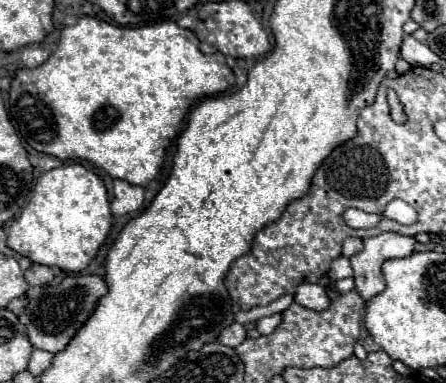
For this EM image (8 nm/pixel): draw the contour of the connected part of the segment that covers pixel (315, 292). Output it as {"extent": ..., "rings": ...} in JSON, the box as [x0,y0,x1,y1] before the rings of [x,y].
{"extent":[293,282,329,310],"rings":[[[305,282],[305,284],[297,286],[293,298],[297,304],[301,304],[303,308],[309,308],[309,310],[325,310],[329,306],[329,298],[321,284]]]}

